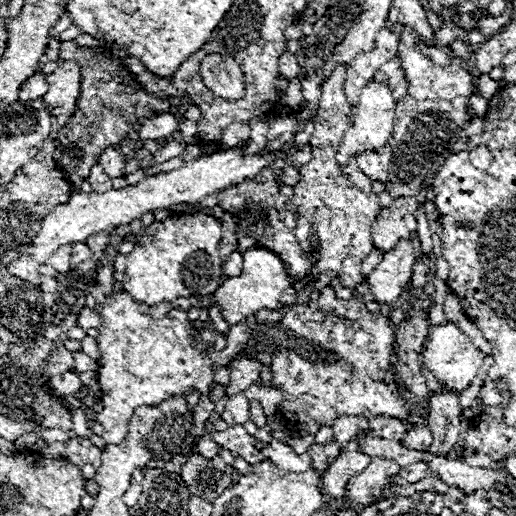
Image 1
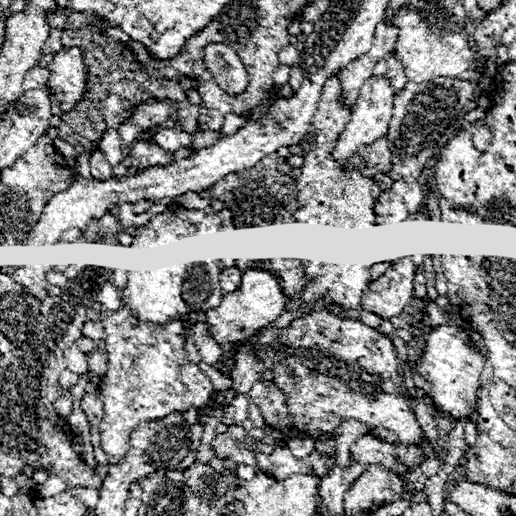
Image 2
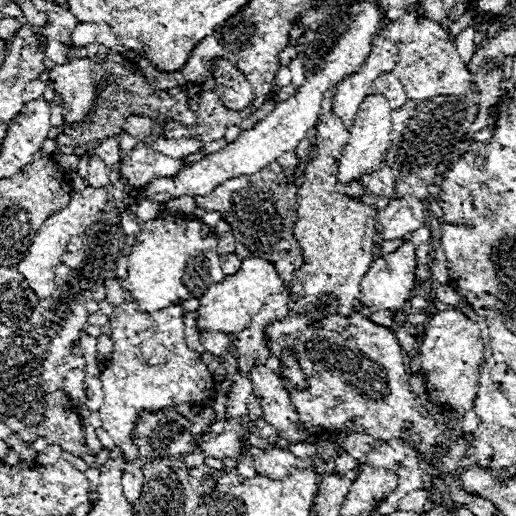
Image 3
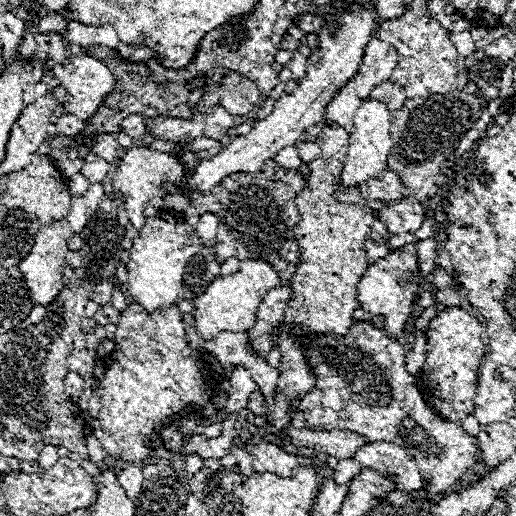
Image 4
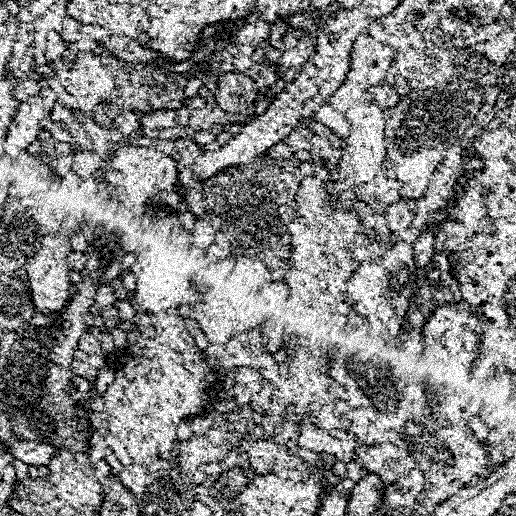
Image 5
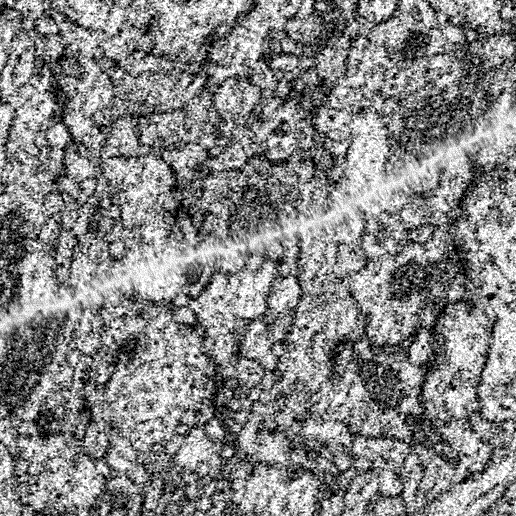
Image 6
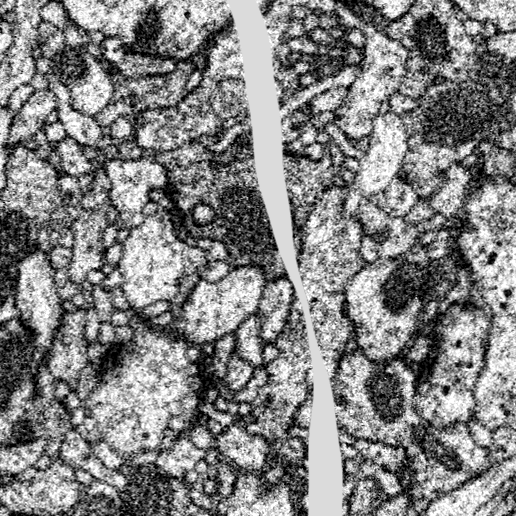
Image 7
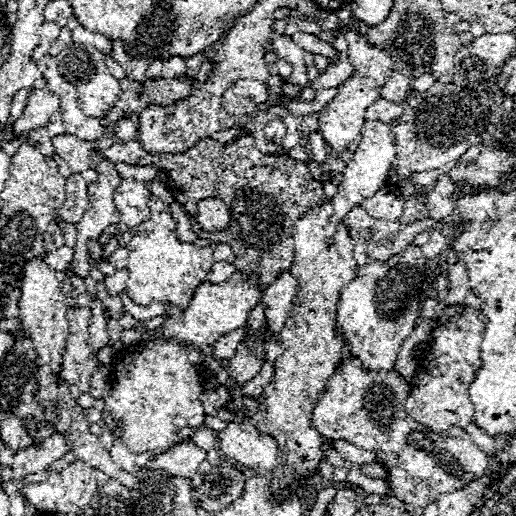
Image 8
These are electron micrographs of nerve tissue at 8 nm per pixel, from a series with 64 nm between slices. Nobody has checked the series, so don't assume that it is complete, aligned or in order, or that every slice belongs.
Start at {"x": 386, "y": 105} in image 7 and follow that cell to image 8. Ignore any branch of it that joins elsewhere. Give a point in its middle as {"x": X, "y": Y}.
{"x": 383, "y": 110}

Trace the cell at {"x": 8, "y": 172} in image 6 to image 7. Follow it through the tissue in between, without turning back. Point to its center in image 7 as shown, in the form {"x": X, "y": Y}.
{"x": 32, "y": 193}

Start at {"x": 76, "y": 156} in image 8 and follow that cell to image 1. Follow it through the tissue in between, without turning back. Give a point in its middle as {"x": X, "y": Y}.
{"x": 101, "y": 182}

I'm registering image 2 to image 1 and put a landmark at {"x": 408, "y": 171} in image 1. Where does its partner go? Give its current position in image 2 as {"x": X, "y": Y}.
{"x": 408, "y": 153}

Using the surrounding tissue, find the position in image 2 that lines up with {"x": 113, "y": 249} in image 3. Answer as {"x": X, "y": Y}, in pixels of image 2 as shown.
{"x": 113, "y": 239}

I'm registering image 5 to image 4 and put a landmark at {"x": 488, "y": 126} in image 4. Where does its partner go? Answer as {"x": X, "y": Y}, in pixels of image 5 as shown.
{"x": 483, "y": 123}

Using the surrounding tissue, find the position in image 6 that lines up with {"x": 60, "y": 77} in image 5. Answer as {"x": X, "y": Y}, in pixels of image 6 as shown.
{"x": 59, "y": 83}

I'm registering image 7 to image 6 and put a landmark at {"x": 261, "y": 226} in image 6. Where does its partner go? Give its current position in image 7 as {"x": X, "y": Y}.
{"x": 256, "y": 222}

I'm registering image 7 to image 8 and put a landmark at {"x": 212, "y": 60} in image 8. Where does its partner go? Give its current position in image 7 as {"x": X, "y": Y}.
{"x": 202, "y": 62}

